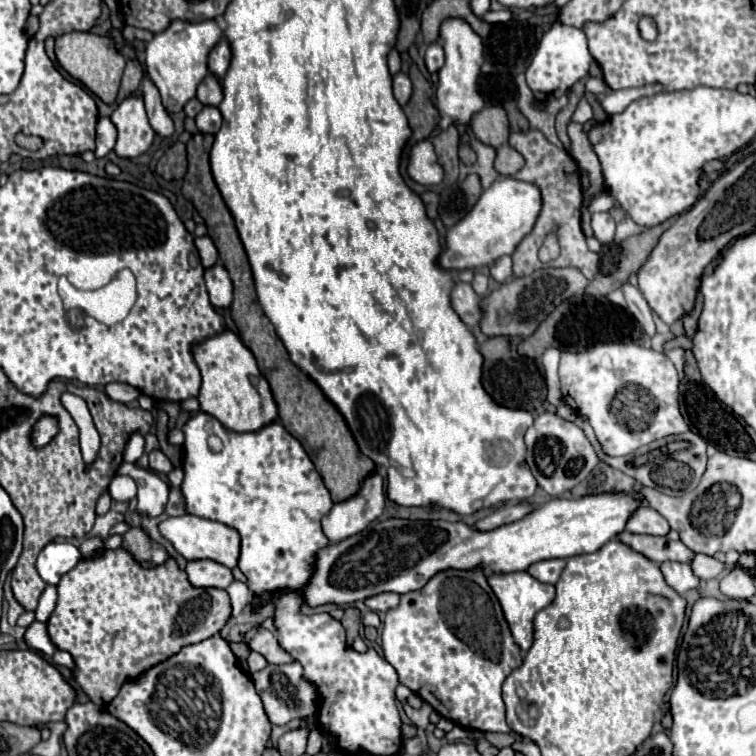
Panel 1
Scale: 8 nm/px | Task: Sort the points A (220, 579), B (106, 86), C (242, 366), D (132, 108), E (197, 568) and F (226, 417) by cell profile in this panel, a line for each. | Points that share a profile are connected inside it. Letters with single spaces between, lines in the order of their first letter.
A E
B
C F
D

